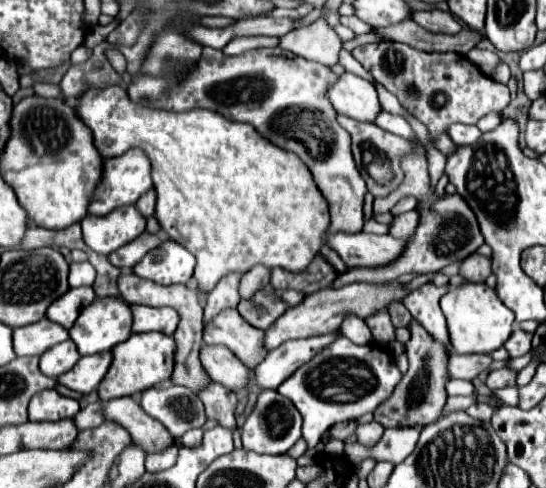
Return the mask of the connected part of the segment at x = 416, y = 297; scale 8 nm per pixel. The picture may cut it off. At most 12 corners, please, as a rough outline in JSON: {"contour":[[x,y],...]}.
{"contour":[[433,283],[409,293],[403,305],[423,329],[451,351],[439,299]]}

